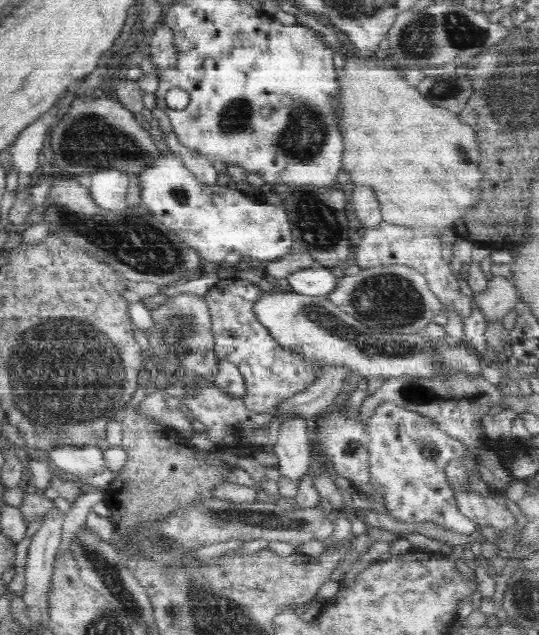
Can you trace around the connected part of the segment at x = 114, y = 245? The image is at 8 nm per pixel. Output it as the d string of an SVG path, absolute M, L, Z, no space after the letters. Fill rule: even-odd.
M59 177L52 182L47 198L48 209L42 219L46 221L49 233L59 237L64 245L83 249L92 259L106 263L135 285L149 281L164 287L192 277L194 271L200 270L198 252L186 247L177 235L160 224L144 208L144 203L140 207L126 207L119 211L101 209L92 201L84 179Z

